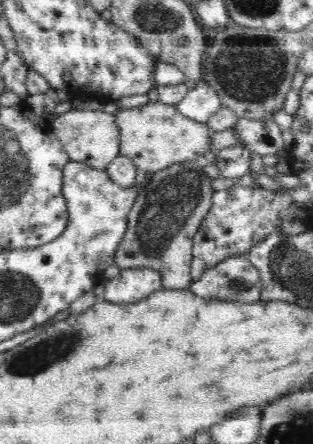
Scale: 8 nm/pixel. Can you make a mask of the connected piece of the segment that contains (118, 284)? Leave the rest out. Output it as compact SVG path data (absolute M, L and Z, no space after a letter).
M151 268L124 269L104 285L105 301L130 304L163 290L161 274Z

